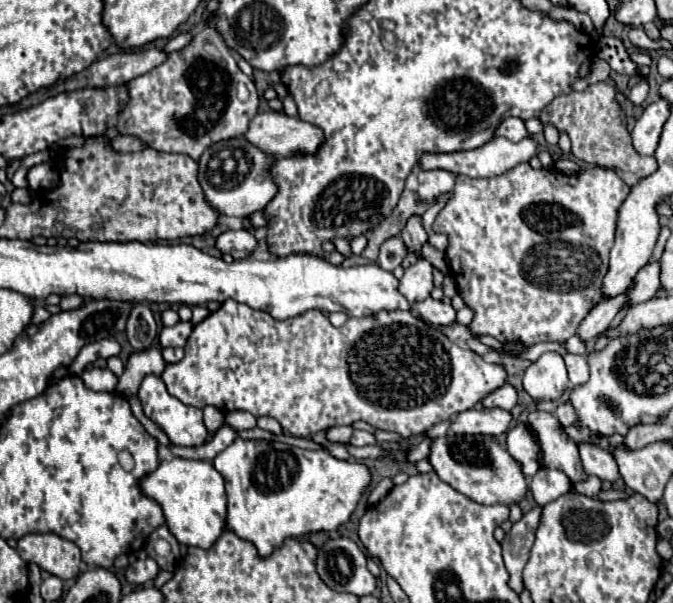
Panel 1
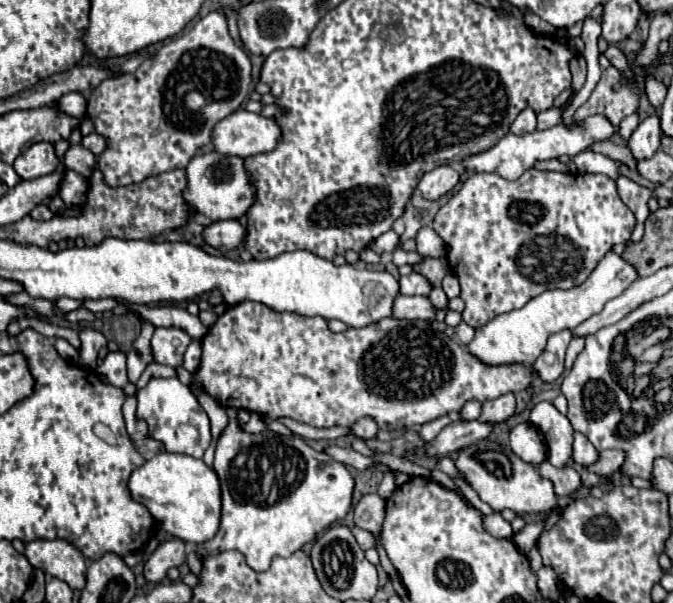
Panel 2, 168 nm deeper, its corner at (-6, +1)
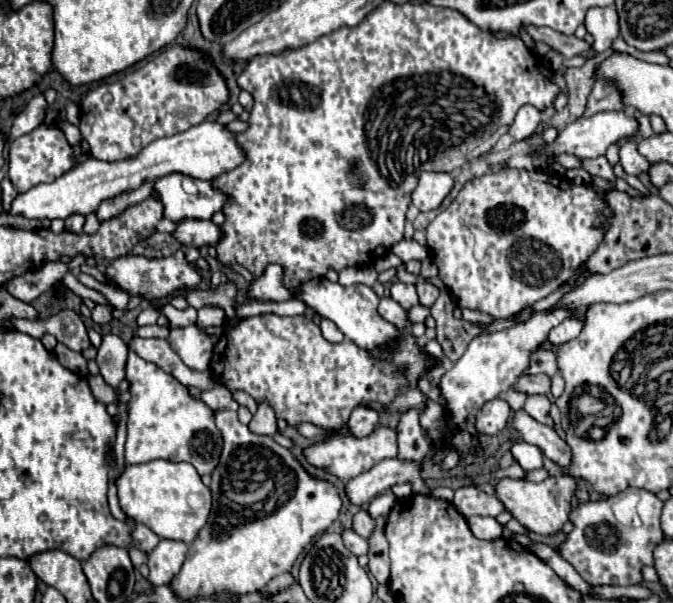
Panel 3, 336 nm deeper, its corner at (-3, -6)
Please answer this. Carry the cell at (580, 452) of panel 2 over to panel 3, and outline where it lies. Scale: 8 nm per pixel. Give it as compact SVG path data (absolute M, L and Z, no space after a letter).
M516 410L514 412L512 428L516 430L518 438L522 438L528 444L538 446L544 452L544 456L548 456L556 464L560 464L564 468L570 464L572 452L568 452L568 444L564 444L564 440L556 434L554 428L536 422L524 410Z

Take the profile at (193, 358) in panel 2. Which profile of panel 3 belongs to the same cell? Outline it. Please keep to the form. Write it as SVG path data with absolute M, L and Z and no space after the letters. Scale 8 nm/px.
M198 326L174 328L170 330L168 344L182 358L182 362L192 370L208 370L212 350L220 336L212 336L202 332Z

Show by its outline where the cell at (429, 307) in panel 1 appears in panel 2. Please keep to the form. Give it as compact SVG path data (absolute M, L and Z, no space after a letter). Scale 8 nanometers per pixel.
M399 295L393 303L393 317L399 317L399 319L425 319L425 321L431 321L435 319L435 305L429 301L429 297L405 297L405 295Z

